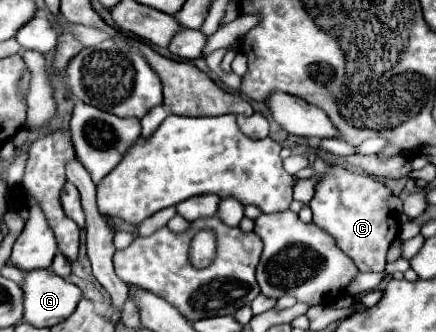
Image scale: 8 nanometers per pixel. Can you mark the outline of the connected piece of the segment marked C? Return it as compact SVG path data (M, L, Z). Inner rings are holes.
M331 165L327 173L319 175L309 207L313 211L313 223L335 239L337 247L353 259L359 271L385 271L385 253L401 229L399 215L387 205L391 195L393 191L381 179L341 165Z

